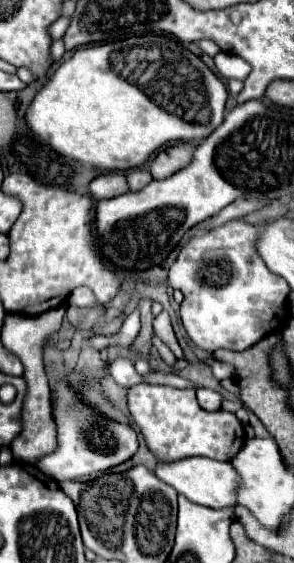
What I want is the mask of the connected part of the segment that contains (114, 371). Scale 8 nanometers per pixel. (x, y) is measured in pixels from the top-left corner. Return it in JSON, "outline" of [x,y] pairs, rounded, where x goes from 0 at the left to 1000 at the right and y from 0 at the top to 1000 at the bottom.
{"outline":[[[412,634],[384,641],[371,654],[371,663],[401,684],[429,689],[493,677],[493,673],[459,659],[452,643]]]}

